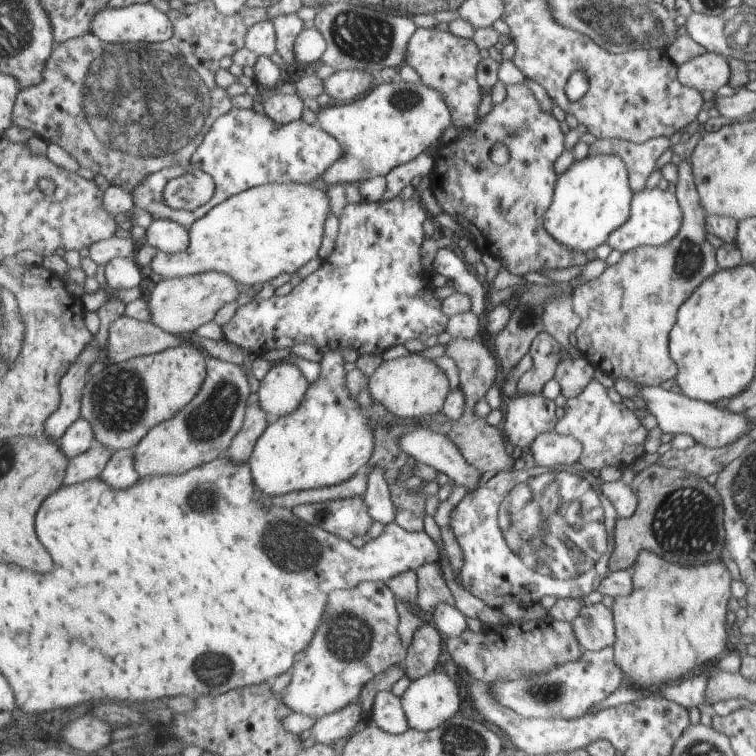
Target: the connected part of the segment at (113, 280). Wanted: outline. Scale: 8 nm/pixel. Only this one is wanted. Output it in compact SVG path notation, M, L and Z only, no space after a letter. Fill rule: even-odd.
M118 257L106 265L108 284L116 290L130 290L140 287L147 270L143 268L135 257Z

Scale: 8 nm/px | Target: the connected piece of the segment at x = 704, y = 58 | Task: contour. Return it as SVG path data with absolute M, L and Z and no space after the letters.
M713 52L691 58L678 66L679 81L700 92L712 90L716 93L718 88L729 84L731 68L728 59Z

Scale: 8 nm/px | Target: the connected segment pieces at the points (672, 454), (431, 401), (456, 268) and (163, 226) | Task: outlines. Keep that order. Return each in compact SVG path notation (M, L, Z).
M746 433L722 448L704 445L694 445L687 449L673 448L665 452L657 464L664 465L666 468L681 468L686 472L711 478L718 475L727 464L735 461L752 441L754 441L752 437Z
M410 353L409 356L395 359L385 359L369 377L369 387L372 400L382 403L397 418L424 417L424 414L436 414L442 410L444 398L450 392L446 374L420 353Z
M450 248L439 249L432 264L432 271L454 280L457 292L471 298L470 311L476 316L488 311L486 300L489 297L489 290L486 282Z
M170 219L154 220L145 242L171 255L183 253L190 248L191 229Z

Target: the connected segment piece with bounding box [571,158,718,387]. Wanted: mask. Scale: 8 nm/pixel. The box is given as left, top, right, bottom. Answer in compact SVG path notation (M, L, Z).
M682 158L681 164L677 167L676 196L684 212L684 224L676 238L657 247L642 245L625 252L617 264L607 266L598 278L578 285L571 296L574 312L581 318L575 330L577 347L595 368L602 368L615 380L618 377L624 377L641 385L657 387L662 382L675 378L678 369L669 353L669 334L676 324L678 309L705 279L716 272L716 266L718 266L716 250L706 240L705 208L700 204L691 162L686 162Z

